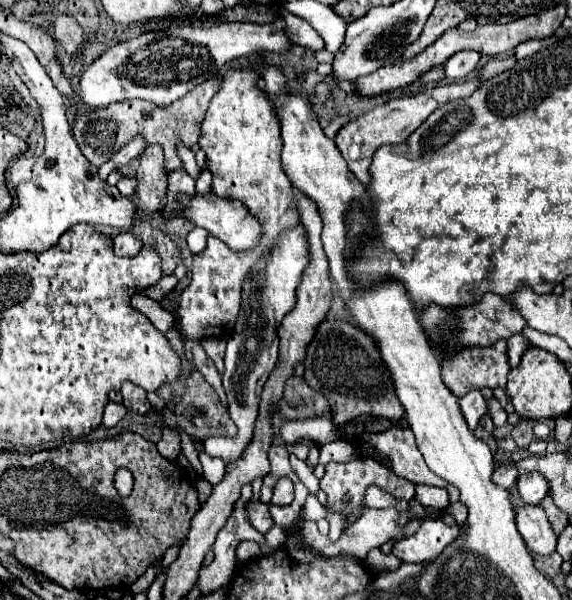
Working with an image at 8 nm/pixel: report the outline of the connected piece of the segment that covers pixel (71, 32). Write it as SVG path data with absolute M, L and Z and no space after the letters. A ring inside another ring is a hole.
M57 16L53 20L53 30L51 34L55 36L55 40L65 48L65 52L75 52L77 46L81 46L83 42L83 30L81 26L71 18L71 16Z

